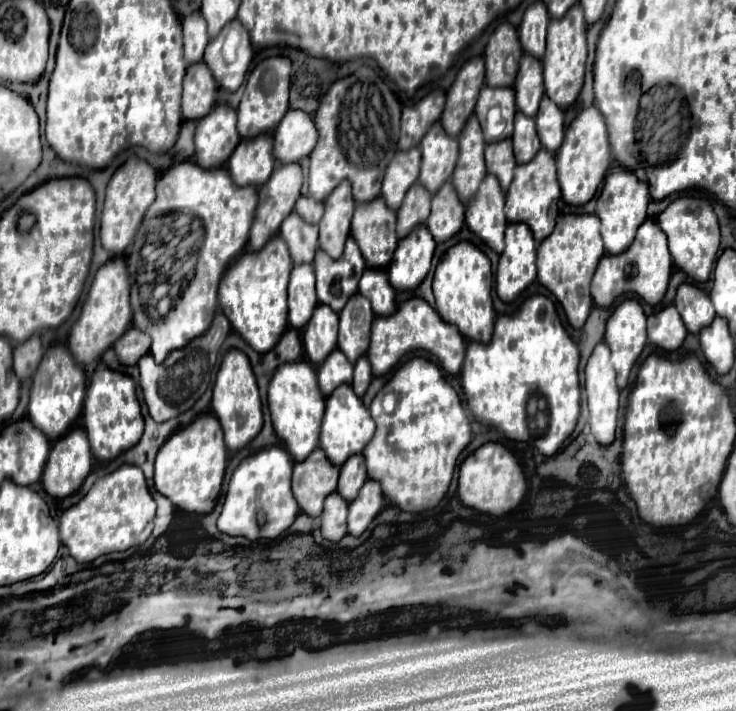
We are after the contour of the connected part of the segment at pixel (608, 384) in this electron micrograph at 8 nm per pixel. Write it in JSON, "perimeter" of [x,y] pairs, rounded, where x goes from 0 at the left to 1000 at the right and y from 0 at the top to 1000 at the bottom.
{"perimeter":[[[821,482],[810,485],[793,525],[804,609],[815,626],[829,626],[837,617],[842,550],[837,541],[837,522]]]}

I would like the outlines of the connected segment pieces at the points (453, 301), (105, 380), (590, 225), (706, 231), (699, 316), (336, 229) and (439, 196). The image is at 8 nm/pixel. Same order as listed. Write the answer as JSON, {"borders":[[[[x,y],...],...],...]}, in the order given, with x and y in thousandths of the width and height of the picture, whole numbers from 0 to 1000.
{"borders":[[[[636,339],[620,342],[606,353],[598,364],[592,384],[590,384],[590,418],[592,418],[592,437],[603,451],[620,457],[625,468],[636,480],[663,482],[668,477],[671,463],[671,432],[668,432],[668,378],[663,361]]],[[[141,511],[133,513],[114,567],[114,601],[122,617],[125,637],[136,648],[152,648],[163,637],[185,626],[185,620],[190,620],[196,609],[196,589],[190,584],[190,567],[185,561],[179,530],[155,522]]],[[[766,302],[758,308],[750,331],[731,347],[731,395],[758,421],[772,454],[780,463],[791,463],[807,423],[802,418],[802,395],[810,373],[821,361],[821,345],[815,333],[815,308],[810,302]]],[[[924,277],[894,302],[894,316],[908,333],[908,347],[916,373],[943,395],[962,395],[978,345],[978,319],[967,288],[957,280]]],[[[932,398],[924,401],[916,429],[940,471],[948,471],[948,466],[954,460],[962,460],[973,446],[965,418],[943,401],[932,401]]],[[[465,255],[448,277],[440,283],[440,305],[435,311],[435,350],[451,364],[459,364],[473,336],[473,316],[478,311],[484,283],[476,269],[476,257]]],[[[603,257],[587,277],[587,300],[579,311],[592,342],[603,342],[617,333],[630,316],[630,288],[622,280],[614,257]]]]}

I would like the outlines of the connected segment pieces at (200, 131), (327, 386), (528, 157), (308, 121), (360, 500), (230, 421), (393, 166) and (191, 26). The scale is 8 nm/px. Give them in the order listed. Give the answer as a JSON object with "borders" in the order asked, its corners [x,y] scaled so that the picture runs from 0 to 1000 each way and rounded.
{"borders":[[[[293,148],[266,179],[266,229],[274,238],[296,238],[310,232],[310,221],[326,201],[321,184],[321,156],[310,148]]],[[[454,491],[446,499],[446,505],[432,516],[432,541],[440,558],[446,558],[459,541],[467,539],[476,541],[478,525],[481,525],[478,511],[467,502],[467,496],[462,496],[462,491]]],[[[701,159],[698,167],[698,190],[696,190],[696,201],[698,201],[698,218],[701,226],[717,229],[723,226],[723,221],[734,212],[734,195],[728,187],[728,173],[723,165],[715,165],[712,159]]],[[[394,153],[386,167],[380,170],[378,181],[372,184],[372,221],[380,226],[380,229],[405,229],[410,221],[418,221],[427,210],[432,198],[432,187],[429,187],[429,179],[427,179],[427,170],[418,159],[413,156],[405,156],[405,153]]],[[[500,674],[489,688],[486,699],[473,713],[473,750],[478,755],[489,755],[508,733],[508,727],[519,719],[519,713],[522,713],[522,696],[516,679]]],[[[313,491],[304,499],[304,508],[293,527],[288,575],[296,584],[296,592],[304,603],[304,623],[307,623],[310,634],[332,632],[356,603],[359,589],[356,589],[356,567],[353,567],[353,556],[351,556],[348,530],[345,530],[337,502],[323,491]]],[[[560,207],[557,212],[541,212],[530,226],[522,255],[519,255],[519,277],[527,283],[530,294],[543,294],[549,283],[549,271],[565,257],[571,246],[571,212]]],[[[272,18],[250,24],[247,41],[250,41],[250,83],[255,86],[255,91],[272,89],[277,69],[283,63],[283,46],[280,46],[280,35],[277,35],[277,24]]]]}

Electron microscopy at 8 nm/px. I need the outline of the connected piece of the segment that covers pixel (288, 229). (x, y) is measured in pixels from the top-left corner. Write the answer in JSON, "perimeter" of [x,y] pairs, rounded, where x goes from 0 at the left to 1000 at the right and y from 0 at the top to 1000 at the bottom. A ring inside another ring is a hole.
{"perimeter":[[[394,300],[380,319],[380,333],[389,339],[399,373],[427,367],[427,359],[432,350],[429,316],[418,316],[408,302]]]}

